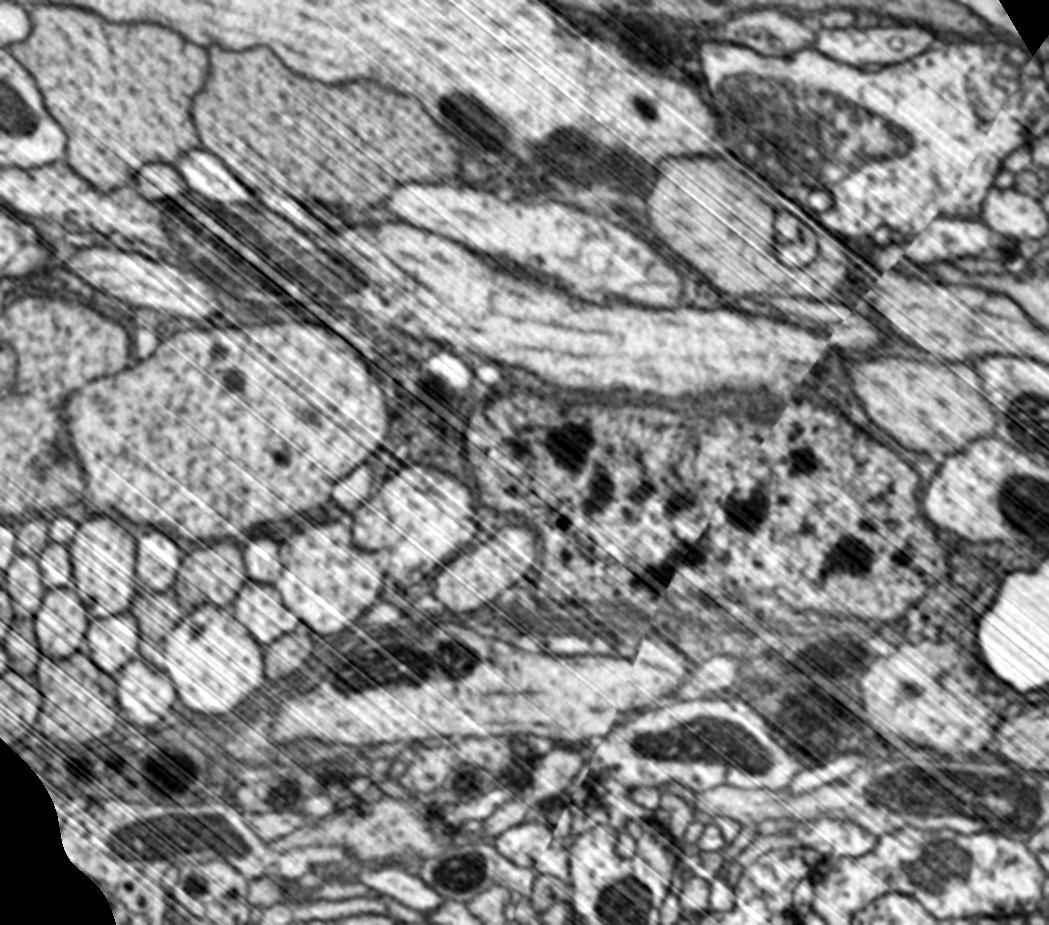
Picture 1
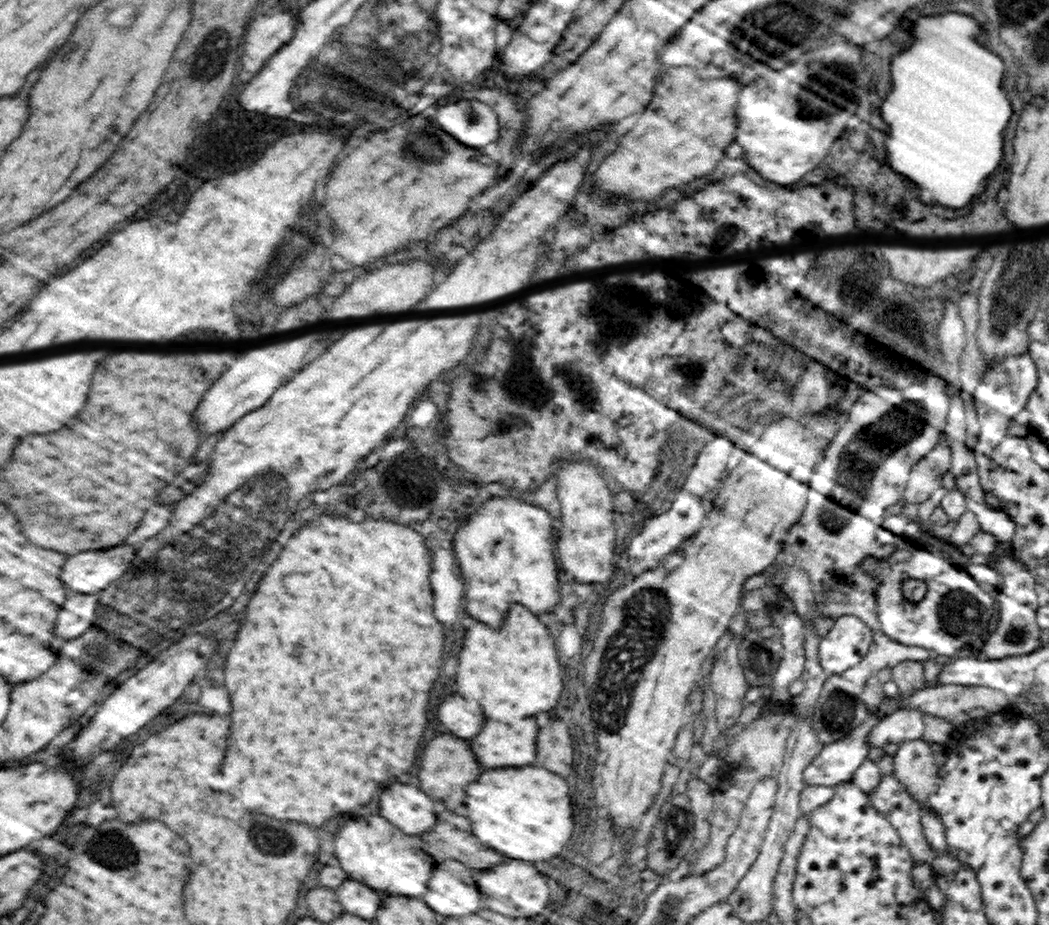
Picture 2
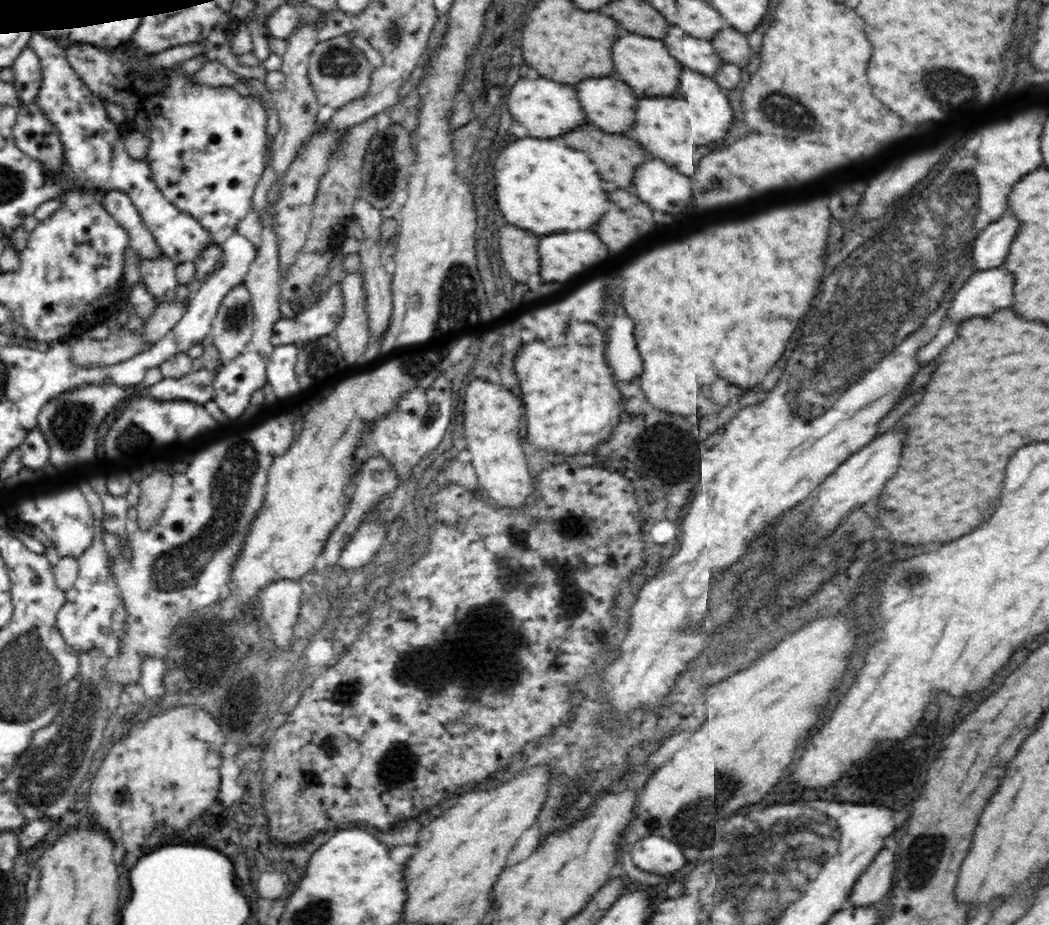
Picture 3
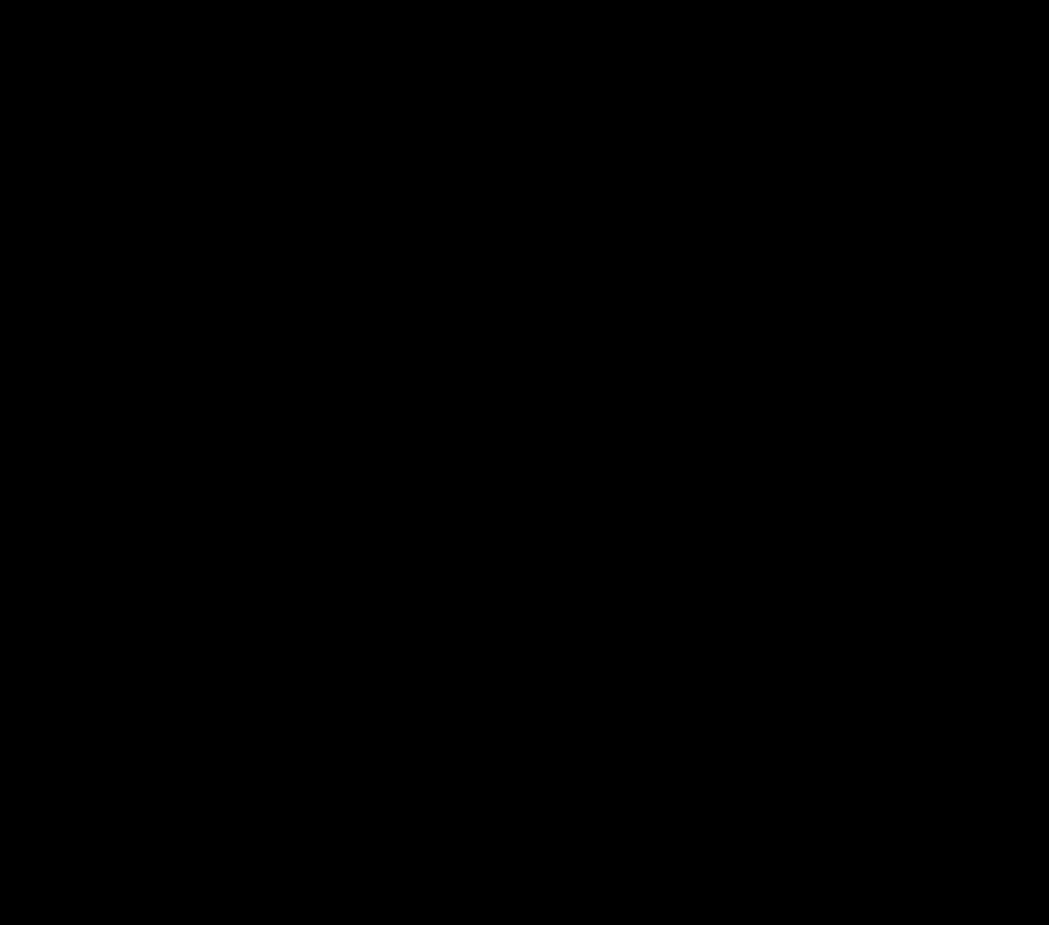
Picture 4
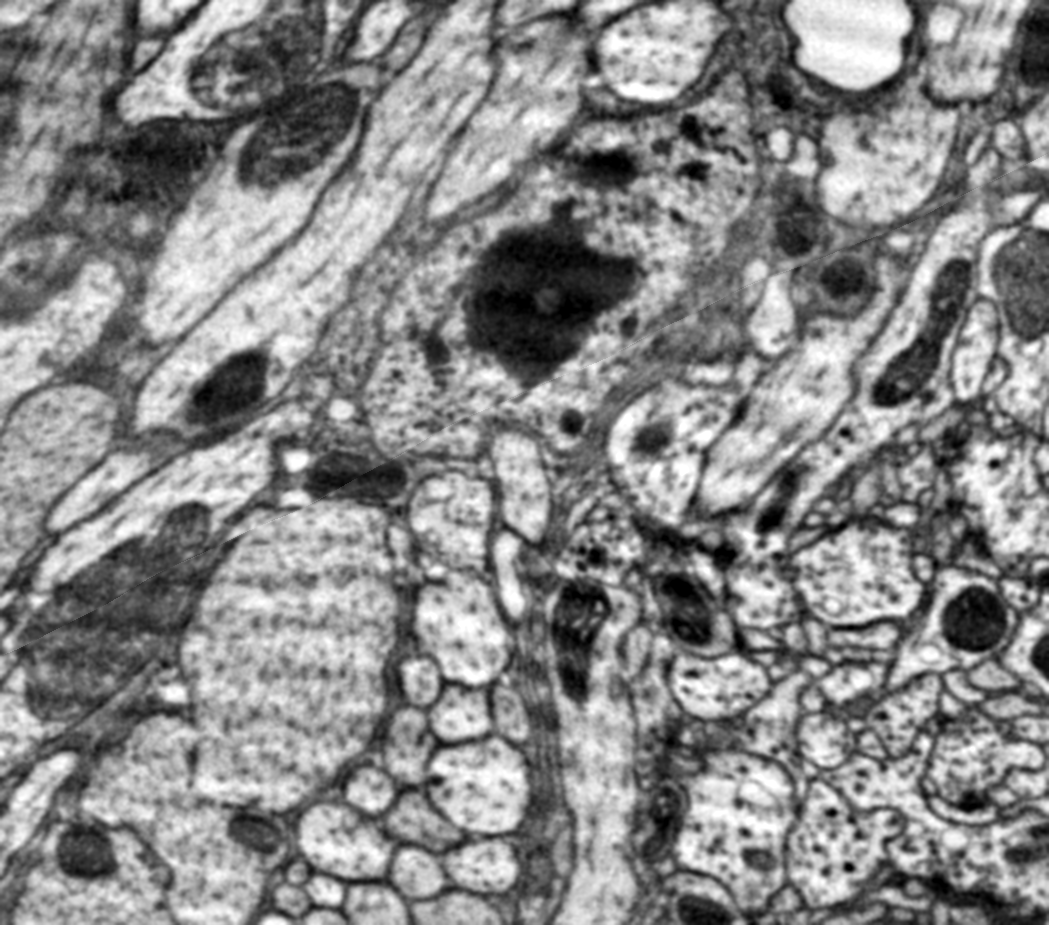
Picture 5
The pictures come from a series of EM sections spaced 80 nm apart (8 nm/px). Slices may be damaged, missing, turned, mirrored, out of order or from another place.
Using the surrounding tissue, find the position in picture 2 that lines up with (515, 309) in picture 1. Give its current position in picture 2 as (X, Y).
(379, 361)

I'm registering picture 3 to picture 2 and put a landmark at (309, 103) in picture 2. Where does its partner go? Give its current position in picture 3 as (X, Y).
(818, 830)

